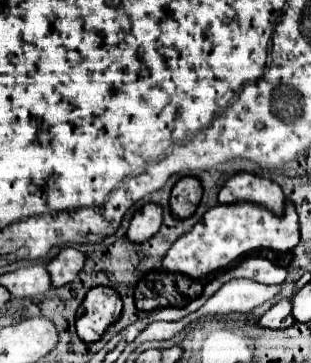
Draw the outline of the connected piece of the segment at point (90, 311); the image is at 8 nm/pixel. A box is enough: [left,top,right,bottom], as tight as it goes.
[76,285,122,343]

